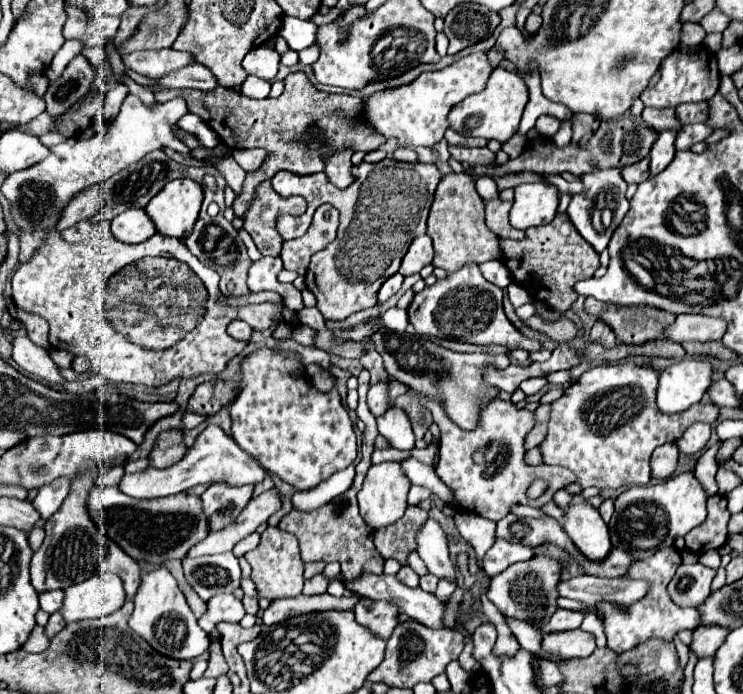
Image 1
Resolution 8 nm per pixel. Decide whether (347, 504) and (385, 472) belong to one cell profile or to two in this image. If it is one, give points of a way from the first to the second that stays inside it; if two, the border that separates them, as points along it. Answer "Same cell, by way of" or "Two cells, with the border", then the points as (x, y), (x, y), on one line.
Two cells, with the border (372, 465), (365, 476), (357, 498), (363, 520), (374, 531)

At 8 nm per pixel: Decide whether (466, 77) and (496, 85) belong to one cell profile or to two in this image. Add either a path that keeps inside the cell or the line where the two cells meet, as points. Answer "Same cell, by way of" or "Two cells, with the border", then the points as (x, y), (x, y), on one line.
Two cells, with the border (448, 129), (447, 116), (451, 108), (454, 108), (467, 96), (482, 92), (486, 88), (487, 80), (494, 69)

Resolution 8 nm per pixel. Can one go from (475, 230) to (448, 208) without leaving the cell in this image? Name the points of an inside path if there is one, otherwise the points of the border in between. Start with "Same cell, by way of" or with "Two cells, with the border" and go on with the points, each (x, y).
Same cell, by way of (456, 228)

